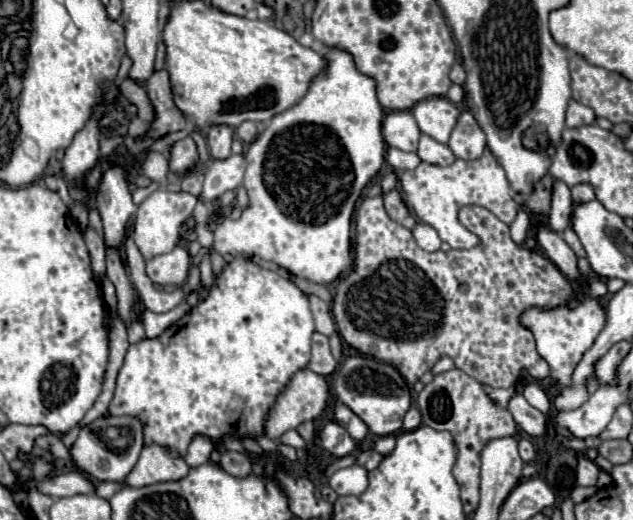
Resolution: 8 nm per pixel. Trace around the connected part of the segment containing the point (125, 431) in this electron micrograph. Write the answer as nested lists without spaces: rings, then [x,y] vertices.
[[[99,417],[93,423],[81,427],[77,441],[71,445],[69,455],[75,467],[85,471],[97,481],[115,481],[123,483],[131,473],[139,459],[139,451],[143,449],[143,425],[135,417]]]

